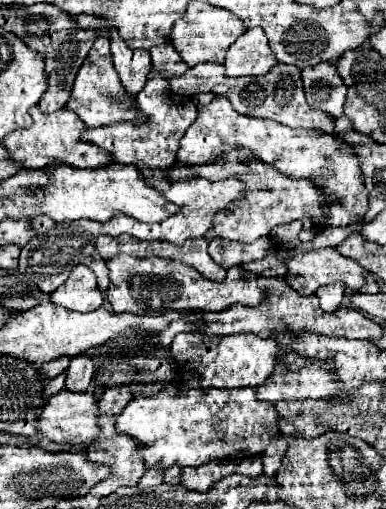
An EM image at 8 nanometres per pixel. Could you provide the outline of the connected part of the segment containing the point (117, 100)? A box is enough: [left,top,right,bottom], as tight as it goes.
[66,36,142,128]

